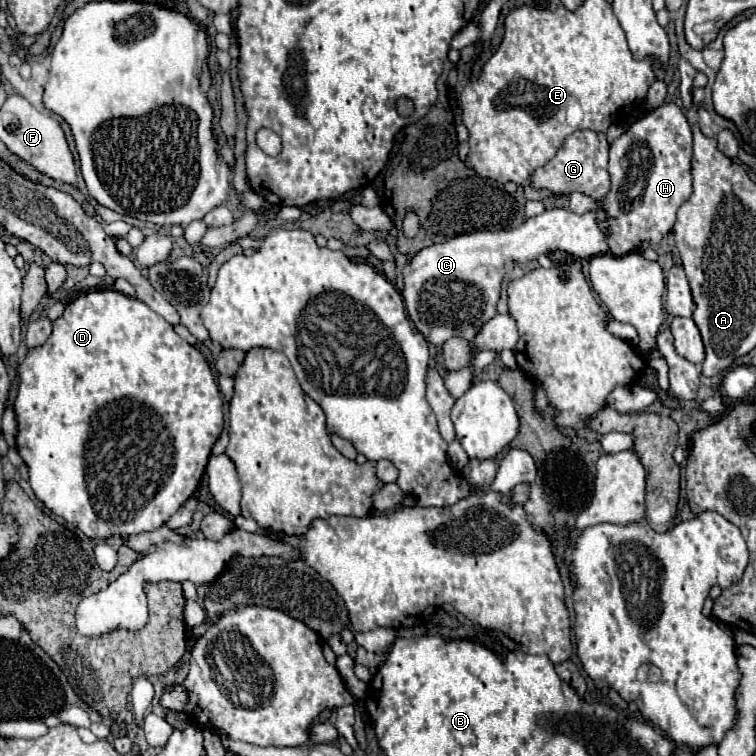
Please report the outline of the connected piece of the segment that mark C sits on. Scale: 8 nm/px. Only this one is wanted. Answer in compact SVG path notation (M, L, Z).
M554 207L554 209L546 209L538 217L530 217L528 221L524 221L520 227L516 227L512 231L464 233L454 239L448 239L446 243L426 247L426 249L418 251L404 269L402 297L404 297L406 309L408 309L408 317L414 321L416 329L434 345L442 345L446 339L450 339L454 335L464 337L468 343L472 343L472 337L480 331L482 323L486 323L488 319L492 319L496 315L496 301L498 301L498 293L500 293L502 275L506 271L510 271L514 267L514 263L526 263L526 261L536 259L542 253L550 253L556 249L566 251L566 253L574 255L576 259L592 259L594 255L606 253L610 249L608 247L610 231L602 231L602 227L598 225L600 221L606 221L606 219L608 219L608 213L602 207L598 207L598 211L586 211L582 215L578 215L570 209Z

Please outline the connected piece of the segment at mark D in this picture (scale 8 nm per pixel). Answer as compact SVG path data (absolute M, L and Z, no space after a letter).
M96 289L76 297L66 305L64 315L54 321L52 335L46 339L46 343L42 347L28 351L26 359L18 369L18 375L20 375L20 387L18 387L18 397L14 401L14 413L18 421L16 449L30 469L30 485L34 489L34 495L44 503L46 509L66 519L70 525L80 529L86 537L90 539L108 539L112 535L132 537L132 535L156 531L198 489L212 445L222 433L224 399L220 395L220 389L214 381L214 375L204 355L188 341L184 341L168 321L164 321L140 299L128 297L114 289Z

